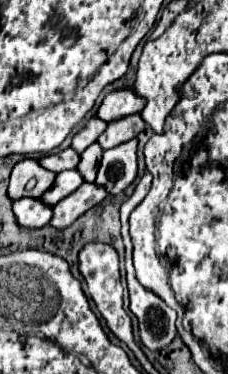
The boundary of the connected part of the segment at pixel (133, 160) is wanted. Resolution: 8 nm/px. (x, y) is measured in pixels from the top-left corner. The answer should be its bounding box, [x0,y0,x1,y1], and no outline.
[97,140,137,194]

